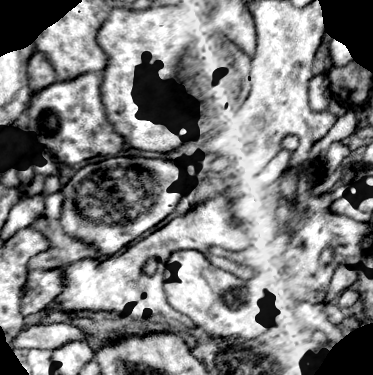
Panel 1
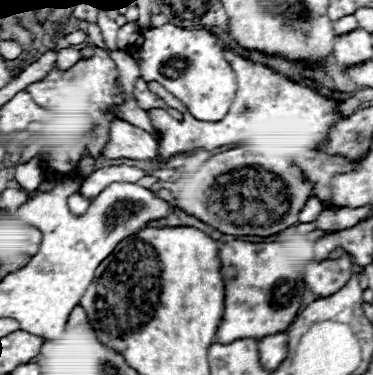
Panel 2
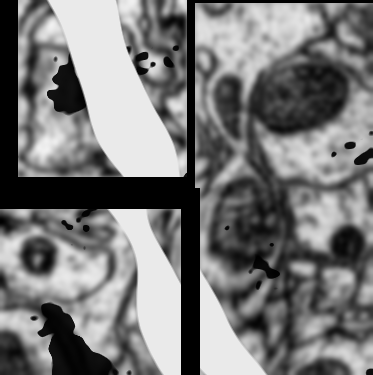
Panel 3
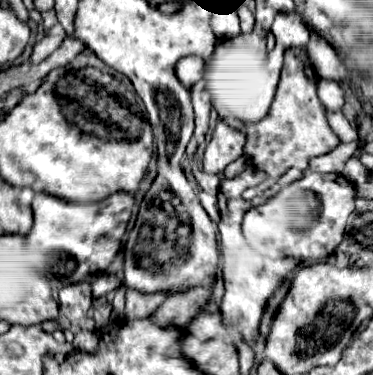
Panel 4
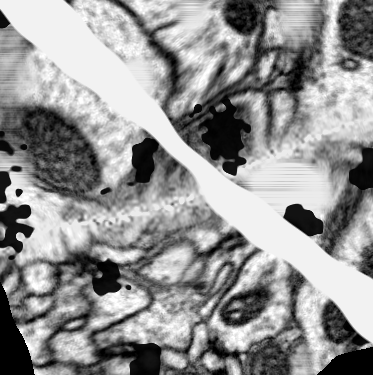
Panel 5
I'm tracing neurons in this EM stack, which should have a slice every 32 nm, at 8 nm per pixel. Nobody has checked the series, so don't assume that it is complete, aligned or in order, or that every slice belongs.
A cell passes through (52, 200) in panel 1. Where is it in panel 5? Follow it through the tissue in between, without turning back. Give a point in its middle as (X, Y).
(283, 105)

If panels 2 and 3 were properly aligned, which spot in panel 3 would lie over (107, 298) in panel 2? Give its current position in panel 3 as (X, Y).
(299, 79)

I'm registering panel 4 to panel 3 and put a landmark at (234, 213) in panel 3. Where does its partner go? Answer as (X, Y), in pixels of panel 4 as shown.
(178, 233)

